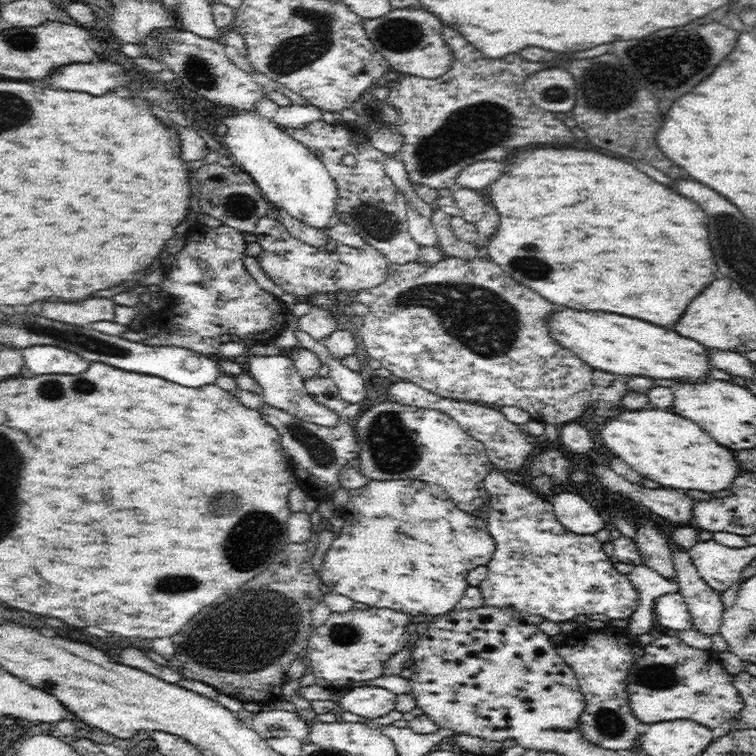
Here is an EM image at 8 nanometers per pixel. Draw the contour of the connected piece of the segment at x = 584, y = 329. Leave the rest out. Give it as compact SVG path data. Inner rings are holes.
M566 308L552 314L548 322L551 336L594 370L630 377L670 378L684 383L706 381L711 372L710 354L702 344L644 320L608 312L578 312Z

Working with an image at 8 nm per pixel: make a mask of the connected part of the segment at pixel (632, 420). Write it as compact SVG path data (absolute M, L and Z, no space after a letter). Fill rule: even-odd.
M622 409L615 411L620 416L612 416L601 426L601 437L605 445L617 457L626 460L633 470L642 477L659 483L662 487L682 488L682 490L702 490L702 492L718 492L726 490L735 482L734 478L743 470L730 448L718 444L712 436L708 436L700 426L692 420L666 412L666 409L636 410L636 412Z

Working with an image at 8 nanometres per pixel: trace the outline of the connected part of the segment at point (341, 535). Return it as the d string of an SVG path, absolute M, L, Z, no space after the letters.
M371 480L362 488L350 490L347 505L338 513L344 524L324 555L318 576L325 590L371 607L388 608L412 616L444 616L452 612L464 596L470 570L478 565L487 566L495 549L483 515L466 514L456 508L448 491L422 480Z

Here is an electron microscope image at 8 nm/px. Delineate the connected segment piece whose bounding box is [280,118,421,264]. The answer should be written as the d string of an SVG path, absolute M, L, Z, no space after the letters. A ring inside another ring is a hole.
M321 118L308 124L304 129L286 129L280 126L281 130L292 138L305 144L312 153L314 153L326 167L329 175L334 179L337 186L337 197L335 200L336 216L339 219L348 223L350 227L358 232L360 236L367 242L368 245L376 248L376 251L386 256L386 262L394 264L406 264L420 260L421 246L410 236L407 223L407 200L406 197L397 191L392 179L386 174L384 170L384 162L386 162L386 155L384 152L378 150L370 137L366 134L363 128L353 128L348 123L328 123ZM346 154L353 154L357 160L355 167L348 167L344 165L344 156Z

